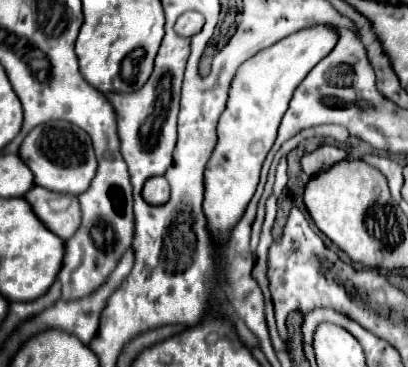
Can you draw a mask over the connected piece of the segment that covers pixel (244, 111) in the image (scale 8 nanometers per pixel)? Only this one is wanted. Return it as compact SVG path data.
M327 24L309 26L275 42L267 50L261 50L259 54L251 56L247 62L243 62L237 68L237 74L229 88L227 108L217 124L217 146L203 174L205 176L203 212L207 218L207 230L215 254L213 290L221 288L223 284L223 280L219 278L223 260L217 258L217 254L227 244L233 226L237 226L237 222L243 218L247 204L255 194L263 160L277 138L277 128L287 110L287 104L295 88L309 74L309 70L327 54L331 54L337 40L339 40L339 32L335 26L327 26Z

